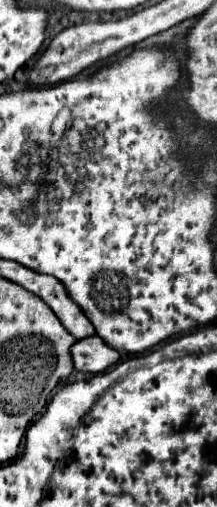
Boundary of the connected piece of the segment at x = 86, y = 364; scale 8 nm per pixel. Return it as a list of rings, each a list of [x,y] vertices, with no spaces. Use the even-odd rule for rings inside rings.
[[[88,336],[82,340],[76,340],[76,344],[70,348],[74,370],[78,372],[90,372],[98,374],[110,368],[120,360],[120,354],[116,350],[110,350],[98,336]]]

